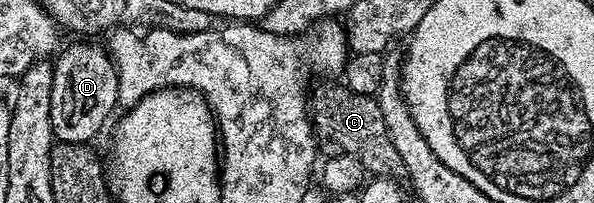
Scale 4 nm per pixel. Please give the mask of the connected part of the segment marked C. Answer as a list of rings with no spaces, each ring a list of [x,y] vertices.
[[[345,84],[321,85],[325,86],[318,90],[316,87],[311,94],[311,121],[318,151],[329,158],[337,158],[342,153],[350,154],[357,158],[369,176],[388,178],[404,175],[405,165],[395,144],[391,144],[385,117],[376,97],[354,94]]]

